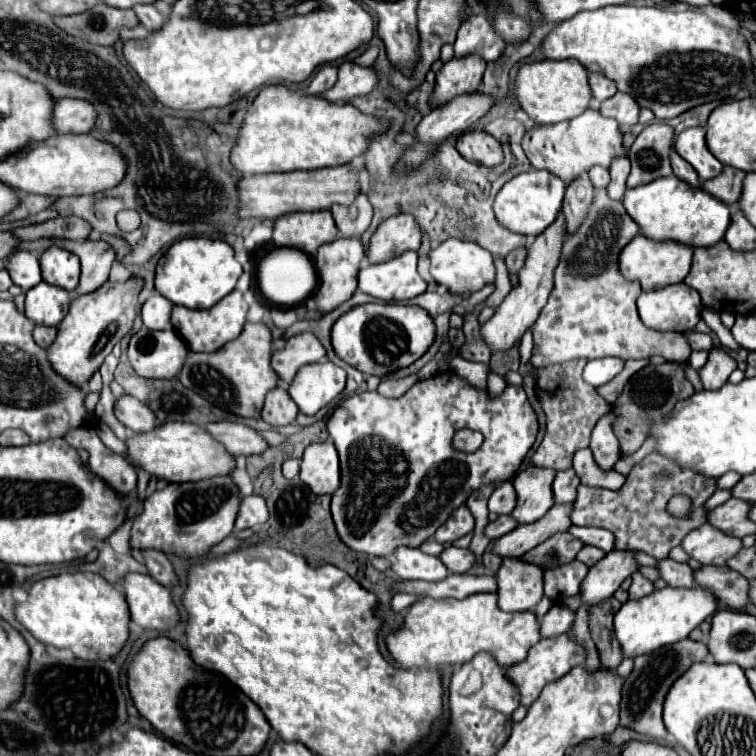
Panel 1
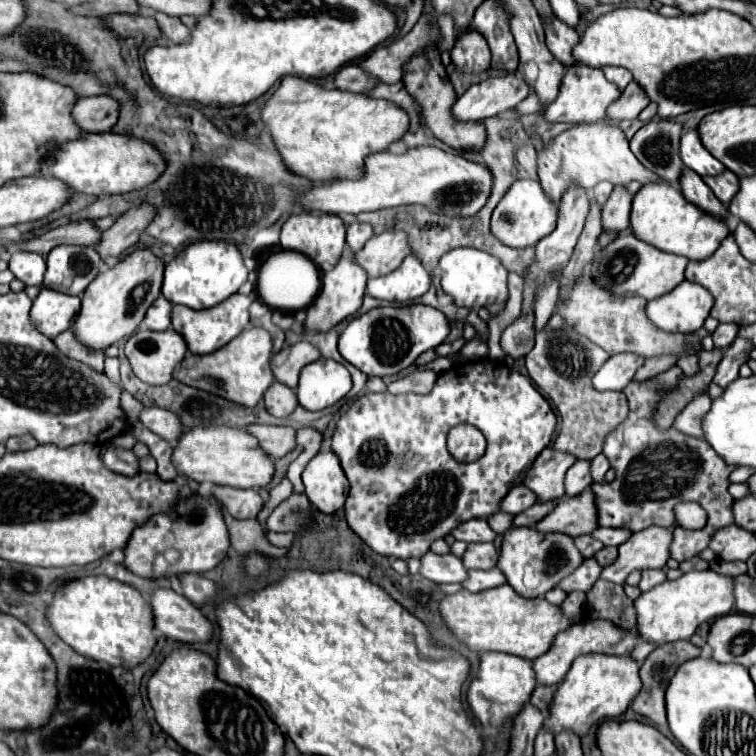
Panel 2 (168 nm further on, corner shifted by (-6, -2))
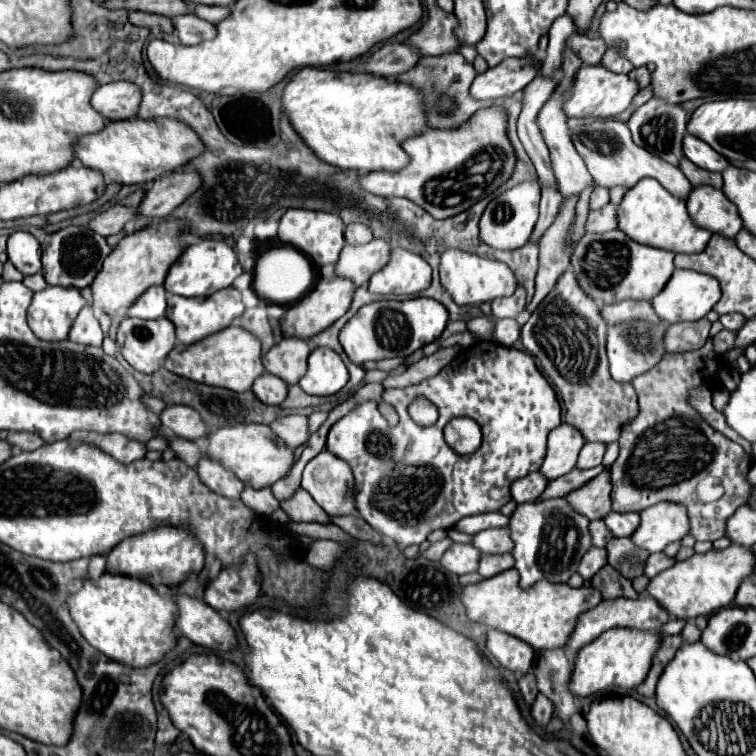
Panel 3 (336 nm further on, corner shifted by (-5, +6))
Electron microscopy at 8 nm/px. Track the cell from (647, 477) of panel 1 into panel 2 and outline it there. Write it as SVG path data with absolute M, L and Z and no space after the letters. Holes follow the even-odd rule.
M673 366L667 372L645 380L645 382L631 382L623 392L629 400L629 416L609 432L603 442L603 454L609 458L611 466L617 470L617 478L611 484L591 484L595 494L597 506L597 522L599 526L611 528L627 528L631 532L641 532L649 526L673 528L675 516L673 506L683 500L699 502L707 514L707 526L703 530L683 530L673 528L673 540L669 546L669 554L673 560L683 562L697 556L701 550L707 548L711 536L723 528L725 524L733 522L733 498L727 492L729 488L729 474L735 468L729 468L715 452L699 438L687 438L673 428L657 430L651 424L651 412L659 402L657 390L665 390L665 386L675 386L677 380L683 376L681 368Z

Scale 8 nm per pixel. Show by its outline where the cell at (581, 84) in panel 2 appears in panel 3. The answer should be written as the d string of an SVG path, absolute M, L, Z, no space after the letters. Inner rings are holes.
M600 64L598 66L582 66L580 72L576 74L572 94L564 104L564 112L574 118L614 118L630 106L630 102L638 94L638 90L640 90L640 86L636 84L636 80L628 78L626 74L608 72Z

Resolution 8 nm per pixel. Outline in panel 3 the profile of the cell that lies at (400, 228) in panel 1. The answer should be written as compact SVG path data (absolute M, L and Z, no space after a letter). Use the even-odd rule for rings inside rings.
M372 240L362 246L344 246L338 264L334 266L336 276L352 280L354 286L362 286L374 272L386 266L390 258L390 246L384 240Z

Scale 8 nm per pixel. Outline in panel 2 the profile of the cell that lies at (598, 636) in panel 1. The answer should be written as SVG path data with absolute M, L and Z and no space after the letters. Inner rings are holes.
M597 580L595 586L587 592L585 614L589 618L609 620L625 632L631 632L635 628L633 600L625 596L623 586L607 580Z

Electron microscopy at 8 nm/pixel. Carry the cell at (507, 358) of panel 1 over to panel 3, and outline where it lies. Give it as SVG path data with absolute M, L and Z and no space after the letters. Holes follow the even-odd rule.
M578 196L568 198L560 204L558 216L552 222L552 226L544 232L540 238L540 266L536 276L536 294L530 302L530 310L534 310L544 296L556 286L558 276L564 274L570 266L570 254L568 254L568 228L572 228L572 220L576 220L576 204Z

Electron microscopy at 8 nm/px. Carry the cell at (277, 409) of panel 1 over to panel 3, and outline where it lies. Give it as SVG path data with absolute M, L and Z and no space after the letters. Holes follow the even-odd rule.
M264 372L254 380L252 392L256 394L256 398L260 402L270 404L270 406L278 406L284 402L284 398L288 394L288 384L284 380L280 380L278 376Z

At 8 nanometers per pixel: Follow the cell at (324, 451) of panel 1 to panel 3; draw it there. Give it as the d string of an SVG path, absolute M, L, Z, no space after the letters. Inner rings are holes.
M322 450L306 464L302 488L330 516L346 516L356 510L352 470L328 450Z

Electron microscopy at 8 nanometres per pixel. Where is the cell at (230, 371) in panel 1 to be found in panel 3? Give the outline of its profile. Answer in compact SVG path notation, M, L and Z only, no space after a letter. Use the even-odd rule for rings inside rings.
M230 326L224 332L216 332L216 336L206 336L198 344L190 344L190 346L178 344L168 354L168 360L164 362L164 366L166 370L200 384L220 386L232 392L246 392L250 390L252 380L256 380L264 372L260 356L262 356L260 340L240 326Z

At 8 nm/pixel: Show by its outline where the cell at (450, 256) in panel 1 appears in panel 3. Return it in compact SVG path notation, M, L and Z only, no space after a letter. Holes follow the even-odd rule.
M454 248L446 250L442 254L440 282L458 306L480 306L480 304L492 302L496 298L506 298L506 296L514 294L514 290L518 286L512 270L506 264L502 264L498 260L486 260L476 254L454 250Z

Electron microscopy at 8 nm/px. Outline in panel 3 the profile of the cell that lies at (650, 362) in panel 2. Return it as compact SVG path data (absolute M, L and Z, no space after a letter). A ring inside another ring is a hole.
M706 318L696 322L678 322L666 330L666 352L690 352L704 346L710 334L710 322Z

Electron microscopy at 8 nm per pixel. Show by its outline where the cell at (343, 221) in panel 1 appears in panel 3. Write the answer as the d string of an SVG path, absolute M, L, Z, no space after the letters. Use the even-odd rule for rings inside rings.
M348 224L344 230L344 240L346 244L352 244L352 246L366 244L368 240L372 240L372 232L364 224Z

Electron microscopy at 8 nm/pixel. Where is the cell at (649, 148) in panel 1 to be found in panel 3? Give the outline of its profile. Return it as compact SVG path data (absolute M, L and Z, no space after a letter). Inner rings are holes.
M652 96L644 106L640 106L628 120L628 128L632 132L632 138L638 146L646 148L648 152L660 156L662 160L678 166L682 158L682 138L686 134L686 122L688 114L682 110L680 104L668 104L666 100L660 100L658 96Z

